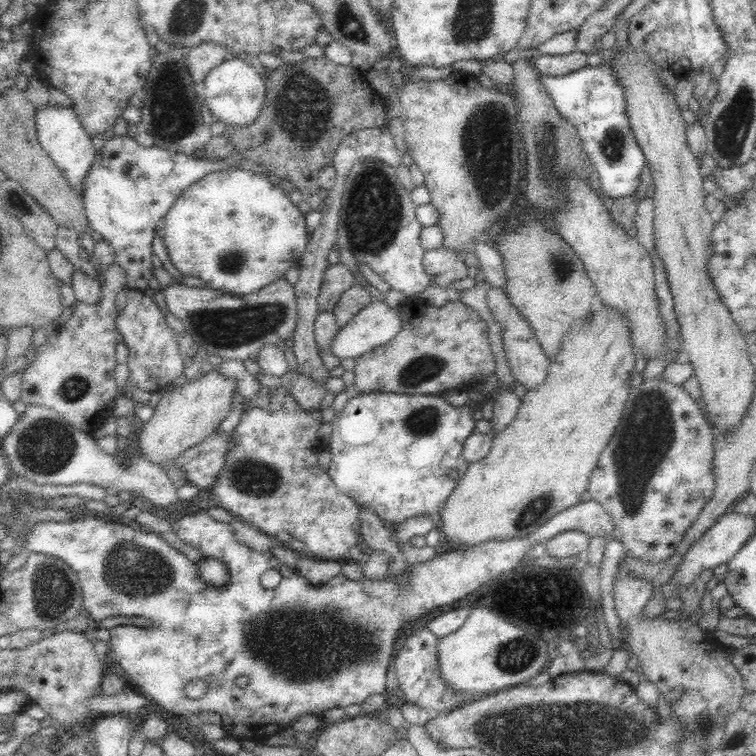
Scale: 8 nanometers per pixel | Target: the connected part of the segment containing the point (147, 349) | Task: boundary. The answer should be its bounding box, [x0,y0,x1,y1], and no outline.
[115,290,183,397]

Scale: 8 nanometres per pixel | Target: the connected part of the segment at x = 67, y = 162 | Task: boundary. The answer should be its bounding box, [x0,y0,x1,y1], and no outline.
[36,102,96,197]

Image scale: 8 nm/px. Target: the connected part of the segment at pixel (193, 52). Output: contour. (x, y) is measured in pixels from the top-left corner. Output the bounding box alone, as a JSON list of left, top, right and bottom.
[187,42,228,86]

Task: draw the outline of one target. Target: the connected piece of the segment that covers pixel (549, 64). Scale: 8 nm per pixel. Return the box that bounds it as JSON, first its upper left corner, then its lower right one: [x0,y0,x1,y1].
[533,50,589,76]

